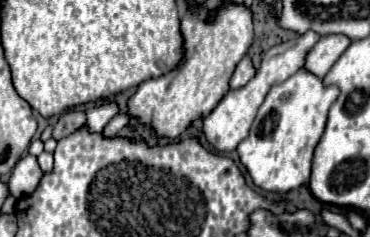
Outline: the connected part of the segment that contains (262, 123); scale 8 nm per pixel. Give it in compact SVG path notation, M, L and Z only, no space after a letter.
M304 69L270 89L258 109L248 137L236 149L240 163L246 167L256 187L272 193L288 193L308 183L312 155L324 133L326 117L336 97L336 87L326 87L322 79Z

